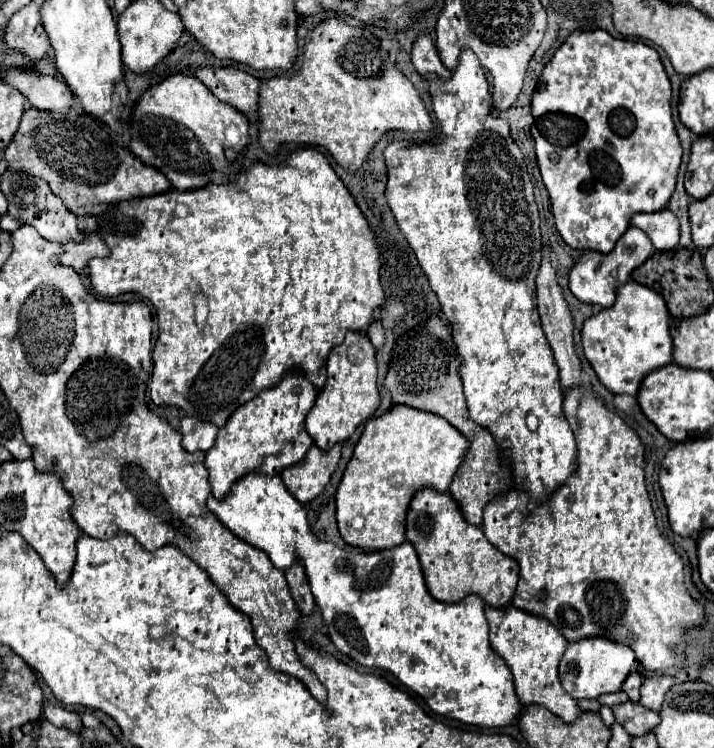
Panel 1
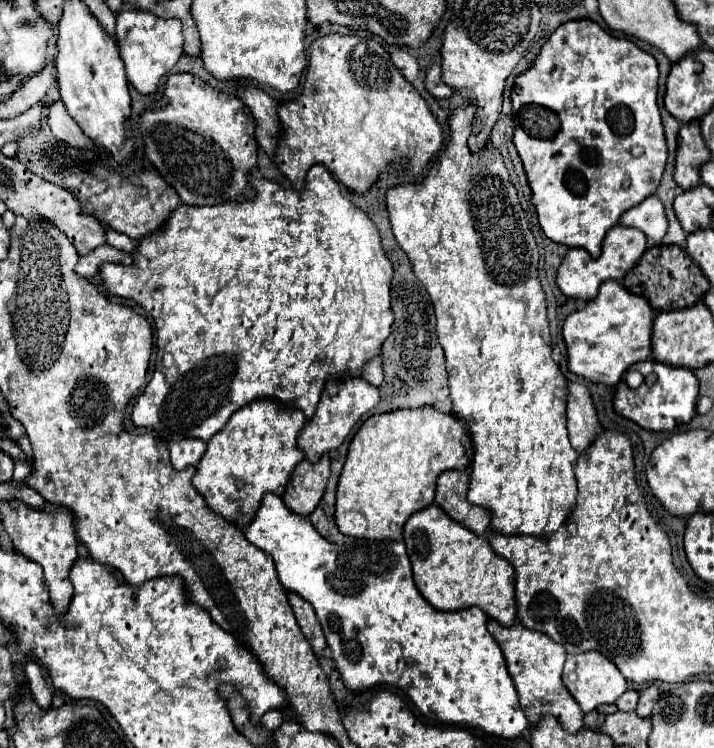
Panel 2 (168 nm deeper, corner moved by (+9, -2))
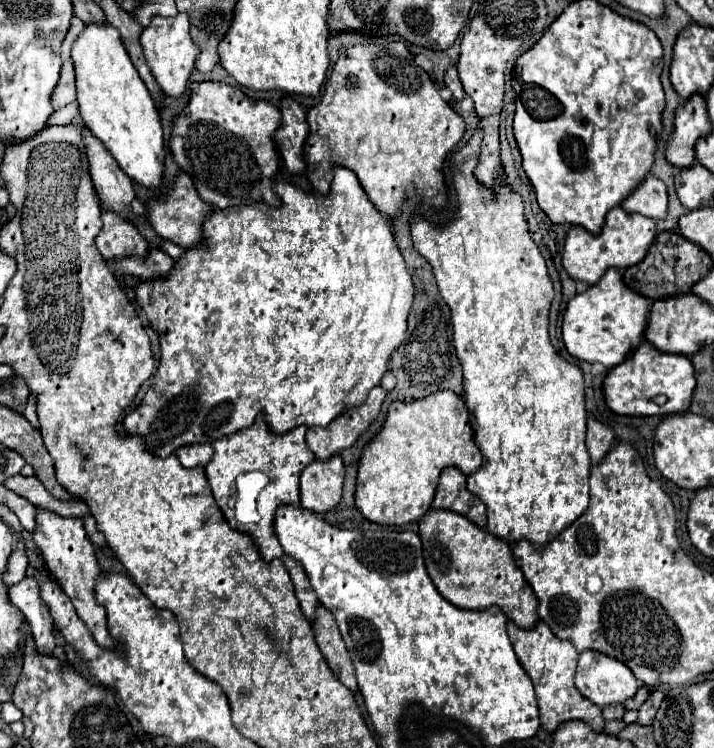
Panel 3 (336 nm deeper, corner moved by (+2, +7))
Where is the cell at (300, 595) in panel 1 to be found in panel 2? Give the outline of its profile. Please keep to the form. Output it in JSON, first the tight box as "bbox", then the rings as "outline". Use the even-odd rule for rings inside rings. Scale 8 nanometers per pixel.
{"bbox":[287,591,325,655],"outline":[[[293,591],[287,593],[287,599],[289,599],[289,605],[291,605],[291,609],[293,609],[295,617],[297,617],[297,623],[301,627],[303,635],[311,643],[313,651],[317,655],[321,655],[323,649],[325,649],[325,637],[323,637],[323,631],[321,631],[321,625],[319,625],[317,617],[315,617],[313,607],[309,607],[309,603],[305,599],[301,599],[299,595],[295,595]]]}

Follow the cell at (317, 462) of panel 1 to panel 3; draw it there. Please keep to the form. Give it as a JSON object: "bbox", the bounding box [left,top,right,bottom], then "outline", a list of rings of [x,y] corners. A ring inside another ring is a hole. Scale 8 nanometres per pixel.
{"bbox":[300,454,344,514],"outline":[[[336,454],[334,458],[320,462],[314,460],[300,476],[302,508],[316,514],[326,514],[336,508],[342,498],[344,486],[344,462]]]}

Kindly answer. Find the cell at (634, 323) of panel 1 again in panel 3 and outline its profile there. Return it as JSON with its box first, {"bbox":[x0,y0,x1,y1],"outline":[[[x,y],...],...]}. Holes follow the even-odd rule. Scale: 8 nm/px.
{"bbox":[562,268,650,368],"outline":[[[608,268],[604,276],[592,284],[586,292],[576,294],[562,316],[562,338],[566,350],[584,362],[600,362],[606,368],[614,368],[624,362],[644,340],[644,328],[648,322],[650,302],[630,290],[616,268]]]}

